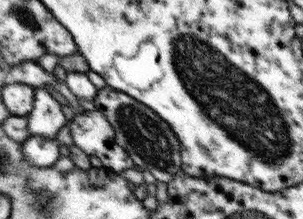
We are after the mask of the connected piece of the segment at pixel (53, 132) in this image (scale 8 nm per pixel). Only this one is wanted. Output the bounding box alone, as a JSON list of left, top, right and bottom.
[27,87,68,140]

